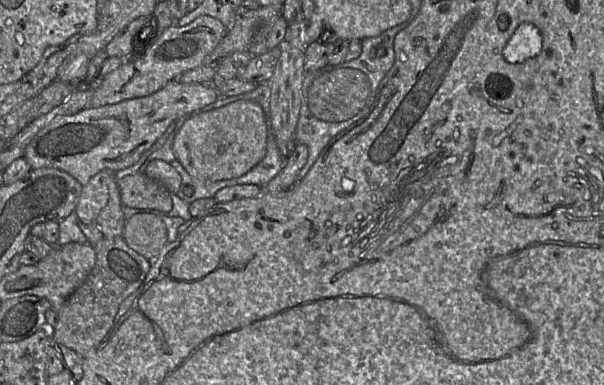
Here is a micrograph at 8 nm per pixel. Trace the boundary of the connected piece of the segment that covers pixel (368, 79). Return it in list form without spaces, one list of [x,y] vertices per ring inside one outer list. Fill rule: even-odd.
[[[403,22],[376,37],[362,39],[361,54],[354,60],[336,65],[326,64],[319,70],[305,72],[295,140],[296,144],[306,145],[309,153],[305,165],[297,175],[297,181],[306,176],[320,153],[335,138],[370,114],[377,101],[380,84],[395,61],[395,36],[408,25],[409,22]]]

